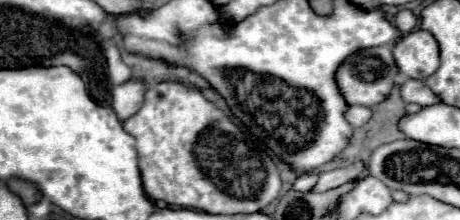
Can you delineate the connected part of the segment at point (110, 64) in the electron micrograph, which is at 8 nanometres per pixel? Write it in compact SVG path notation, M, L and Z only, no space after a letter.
M109 42L105 58L107 58L107 74L109 74L111 84L123 84L131 78L131 70L129 70L127 64L121 62L119 48L115 46L115 42Z

